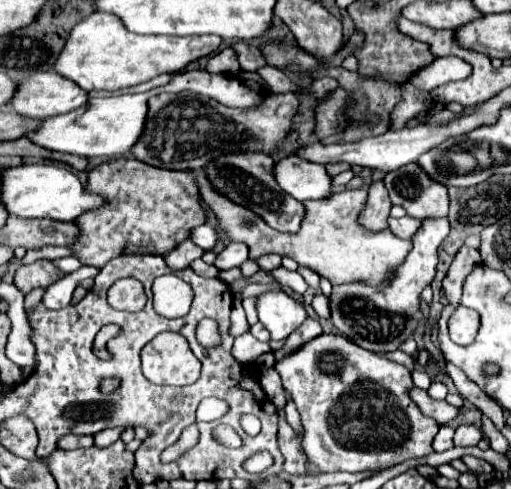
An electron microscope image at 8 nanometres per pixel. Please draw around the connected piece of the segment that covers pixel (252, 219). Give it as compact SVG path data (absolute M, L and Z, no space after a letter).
M206 174L196 178L200 200L216 214L218 228L226 232L230 242L242 242L250 250L250 258L260 258L264 254L280 254L294 258L300 266L312 268L320 276L328 278L332 284L342 282L366 282L366 284L382 284L388 274L406 260L410 252L410 242L402 240L388 229L380 232L368 232L366 228L358 226L356 216L366 204L366 190L344 190L336 192L326 200L310 200L304 202L306 218L302 220L302 228L296 234L282 234L270 228L258 214L250 208L240 206L220 194Z

